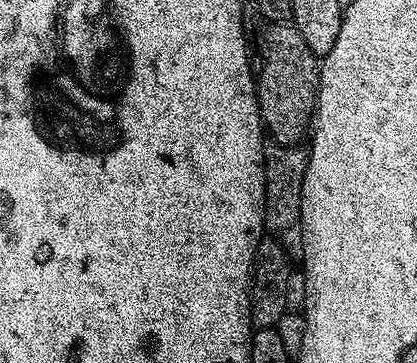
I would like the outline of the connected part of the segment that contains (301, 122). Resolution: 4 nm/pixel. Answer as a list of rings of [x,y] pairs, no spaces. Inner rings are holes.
[[[271,23],[262,30],[257,42],[259,61],[257,57],[257,96],[259,98],[259,119],[266,136],[276,145],[295,147],[302,137],[308,136],[315,115],[315,98],[319,96],[320,58],[309,51],[309,43],[301,39],[301,31],[290,23]]]

